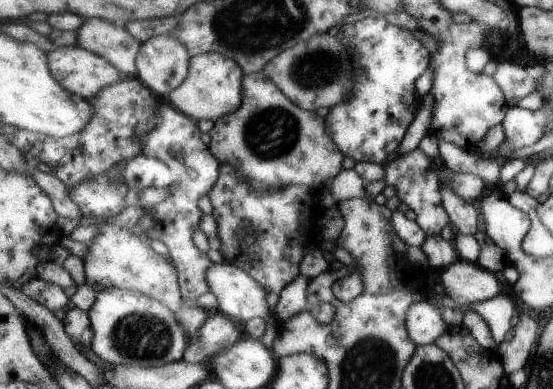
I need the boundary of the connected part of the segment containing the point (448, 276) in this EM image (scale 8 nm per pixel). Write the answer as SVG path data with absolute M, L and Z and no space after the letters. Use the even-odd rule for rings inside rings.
M462 257L442 271L441 284L444 292L463 307L493 299L503 293L503 281L494 271L484 268Z

